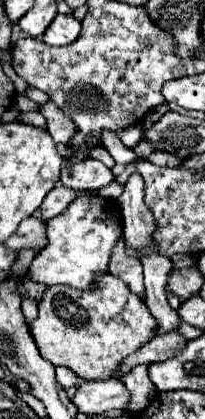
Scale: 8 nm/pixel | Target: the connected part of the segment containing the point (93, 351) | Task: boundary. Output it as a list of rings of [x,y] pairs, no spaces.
[[[98,275],[90,291],[52,285],[38,303],[38,317],[28,321],[28,329],[44,359],[56,367],[68,367],[86,381],[100,381],[114,375],[118,363],[154,337],[156,319],[130,287],[110,275]]]

